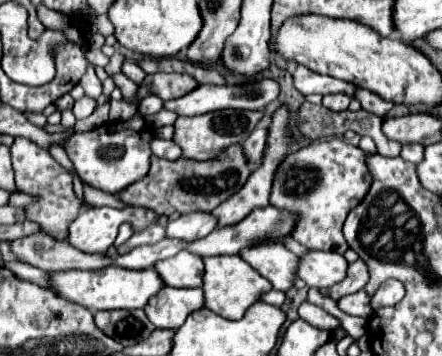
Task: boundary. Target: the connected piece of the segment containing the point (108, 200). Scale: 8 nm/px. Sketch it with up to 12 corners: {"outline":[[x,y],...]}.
{"outline":[[81,180],[84,199],[94,207],[124,210],[114,195],[93,189]]}

